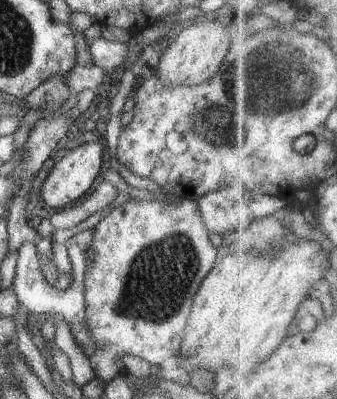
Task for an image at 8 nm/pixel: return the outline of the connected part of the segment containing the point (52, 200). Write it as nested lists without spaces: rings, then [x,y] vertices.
[[[87,143],[70,150],[70,153],[52,168],[50,175],[43,183],[40,198],[48,207],[63,210],[72,202],[78,202],[94,186],[94,180],[102,170],[102,162],[104,162],[104,148],[100,143]]]

